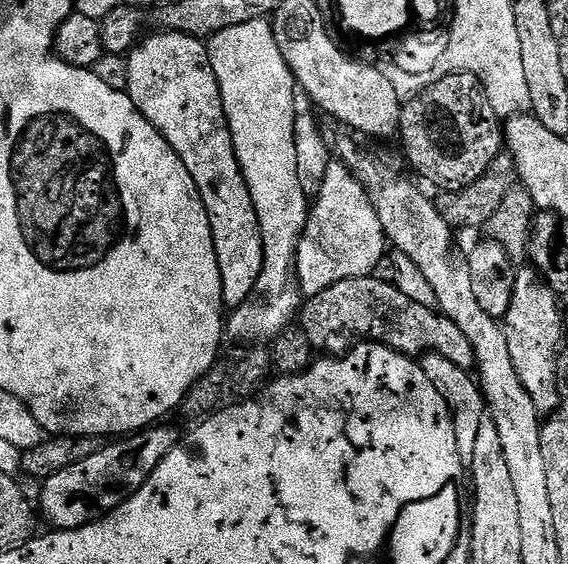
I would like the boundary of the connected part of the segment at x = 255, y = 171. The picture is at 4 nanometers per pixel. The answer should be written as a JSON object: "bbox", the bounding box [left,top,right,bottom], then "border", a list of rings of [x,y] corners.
{"bbox":[208,19,332,346],"border":[[[269,19],[253,20],[252,22],[240,22],[238,26],[228,26],[224,30],[220,30],[216,35],[209,37],[208,47],[210,49],[210,61],[212,62],[212,70],[216,73],[216,82],[220,82],[220,98],[224,102],[224,114],[228,118],[228,126],[232,134],[232,142],[236,150],[236,158],[240,162],[240,170],[244,174],[244,182],[248,186],[248,194],[252,194],[252,206],[256,206],[256,218],[260,218],[260,234],[264,242],[264,266],[260,270],[260,278],[256,282],[256,286],[252,290],[252,294],[247,300],[243,301],[238,308],[233,309],[225,317],[224,332],[227,337],[230,336],[238,344],[243,346],[261,345],[263,342],[273,341],[274,337],[279,336],[285,328],[291,327],[293,318],[300,308],[300,293],[298,290],[298,247],[300,246],[300,238],[306,229],[306,220],[310,217],[311,201],[308,198],[318,196],[320,188],[324,182],[324,175],[327,174],[328,166],[332,163],[332,154],[329,143],[323,138],[320,123],[308,112],[304,112],[297,116],[294,122],[294,92],[296,93],[296,85],[294,83],[294,75],[290,72],[288,62],[284,62],[284,54],[280,54],[280,46],[276,46],[276,34],[274,33],[274,25]]]}

